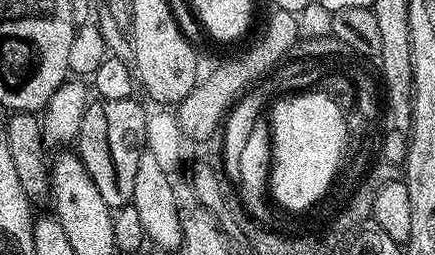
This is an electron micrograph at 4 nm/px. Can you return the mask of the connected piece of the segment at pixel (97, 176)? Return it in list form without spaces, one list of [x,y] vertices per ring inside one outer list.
[[[137,98],[94,99],[86,107],[77,131],[75,151],[80,156],[91,182],[99,189],[103,202],[110,210],[133,203],[135,174],[139,171],[139,158],[146,147],[145,124],[147,112],[141,109]]]

